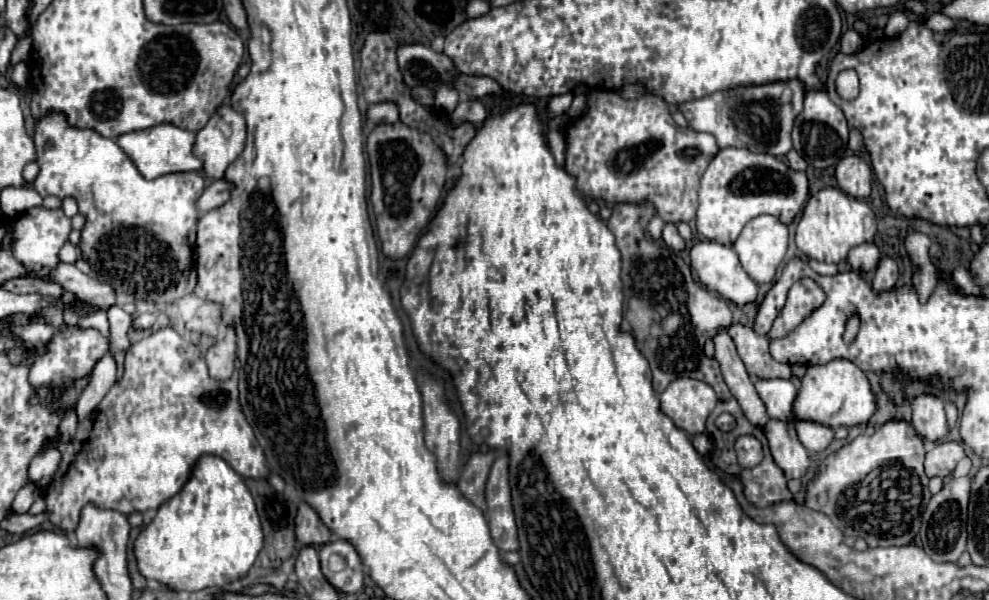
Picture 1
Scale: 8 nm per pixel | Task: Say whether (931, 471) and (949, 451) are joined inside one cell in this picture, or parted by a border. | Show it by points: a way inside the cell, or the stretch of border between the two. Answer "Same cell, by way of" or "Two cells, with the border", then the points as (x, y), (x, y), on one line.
Same cell, by way of (935, 459)

